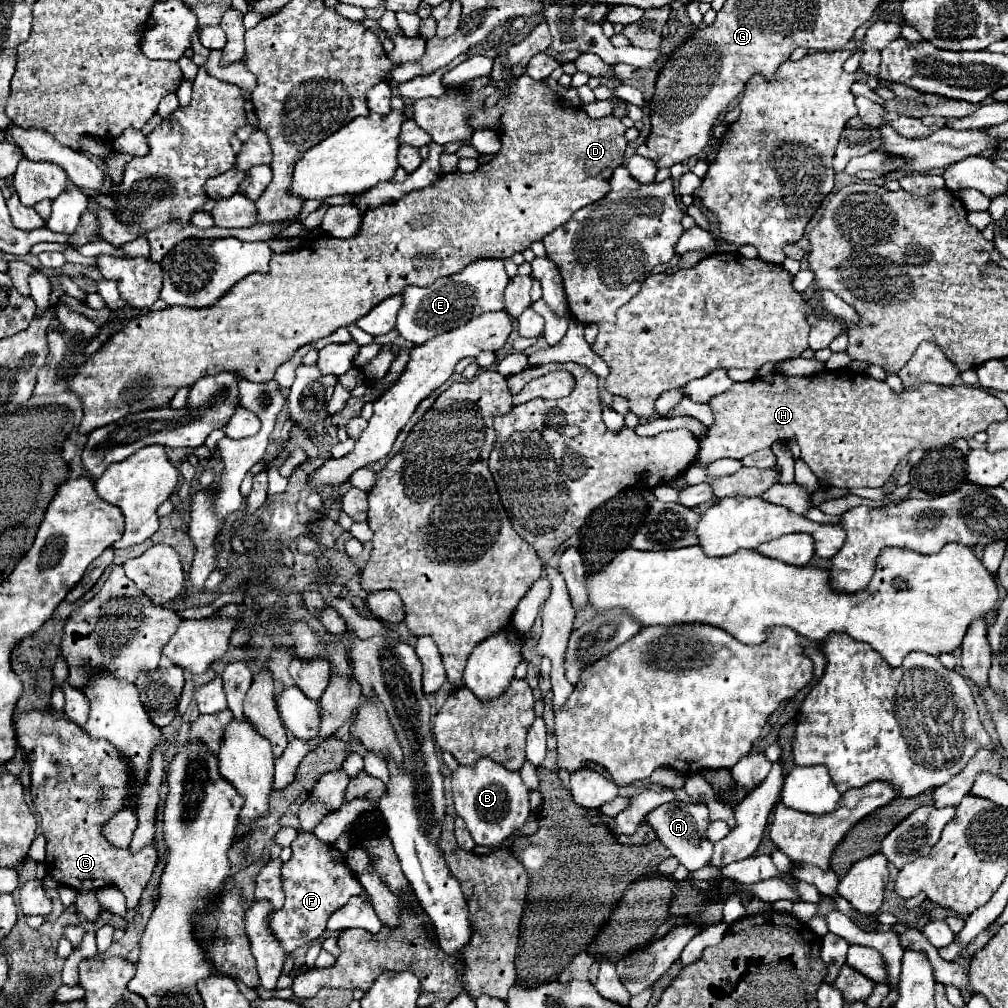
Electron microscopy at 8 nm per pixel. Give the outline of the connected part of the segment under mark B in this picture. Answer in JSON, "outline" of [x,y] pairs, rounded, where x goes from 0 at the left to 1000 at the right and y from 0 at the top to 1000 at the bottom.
{"outline":[[[478,752],[470,760],[454,760],[448,766],[448,792],[452,806],[462,815],[468,833],[476,839],[494,839],[518,821],[526,808],[524,786],[526,784],[518,778],[516,768],[504,766],[486,752]]]}

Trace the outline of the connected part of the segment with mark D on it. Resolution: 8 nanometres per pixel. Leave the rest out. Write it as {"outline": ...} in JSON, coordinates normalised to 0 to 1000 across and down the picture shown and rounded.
{"outline":[[[524,73],[508,79],[506,95],[498,97],[494,105],[500,105],[500,115],[496,117],[500,121],[496,131],[498,149],[472,171],[440,173],[425,187],[411,188],[389,202],[363,208],[359,228],[351,236],[335,238],[317,234],[302,240],[292,252],[272,252],[266,272],[240,276],[216,300],[204,306],[167,304],[165,308],[127,317],[69,377],[67,385],[79,391],[83,401],[79,429],[87,431],[127,411],[165,403],[177,385],[190,385],[192,377],[200,373],[236,369],[244,377],[266,379],[292,347],[353,319],[381,296],[397,292],[401,284],[427,284],[433,276],[454,272],[454,268],[460,268],[470,258],[506,256],[512,250],[520,250],[528,240],[538,238],[563,220],[571,208],[597,198],[605,190],[605,169],[617,165],[623,145],[619,137],[621,125],[613,117],[599,115],[585,119],[579,109],[554,103],[550,93]]]}

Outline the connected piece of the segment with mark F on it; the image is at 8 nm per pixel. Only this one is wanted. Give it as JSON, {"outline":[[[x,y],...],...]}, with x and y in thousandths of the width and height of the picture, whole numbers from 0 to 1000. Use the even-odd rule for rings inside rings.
{"outline":[[[296,823],[294,833],[288,837],[290,851],[286,855],[280,855],[280,881],[284,895],[280,903],[276,903],[268,913],[270,927],[284,944],[290,944],[317,931],[323,923],[325,911],[335,901],[343,899],[349,889],[357,889],[361,895],[367,895],[367,889],[355,875],[351,863],[343,857],[343,845],[351,839],[351,835],[353,827],[347,823],[341,825],[331,837],[317,835],[310,825]]]}

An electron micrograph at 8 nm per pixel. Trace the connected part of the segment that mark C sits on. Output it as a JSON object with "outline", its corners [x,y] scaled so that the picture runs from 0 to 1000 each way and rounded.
{"outline":[[[32,704],[16,710],[14,728],[30,756],[30,790],[42,812],[48,869],[77,885],[115,879],[125,889],[125,901],[131,903],[155,861],[157,841],[151,835],[139,845],[129,845],[115,841],[101,827],[101,819],[129,798],[127,752],[107,734],[91,734],[67,710],[54,706]]]}

